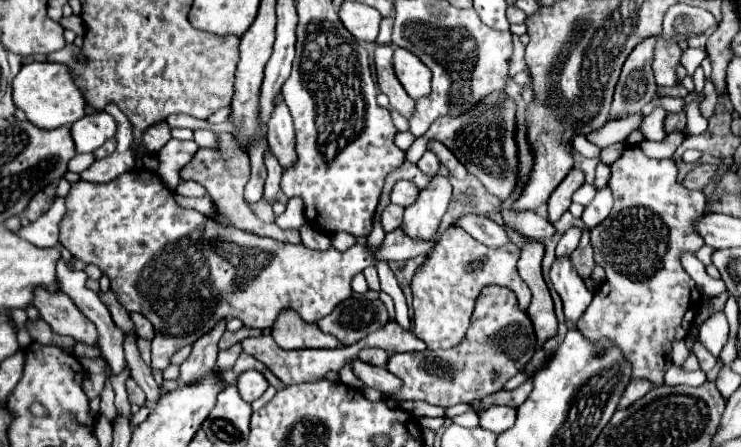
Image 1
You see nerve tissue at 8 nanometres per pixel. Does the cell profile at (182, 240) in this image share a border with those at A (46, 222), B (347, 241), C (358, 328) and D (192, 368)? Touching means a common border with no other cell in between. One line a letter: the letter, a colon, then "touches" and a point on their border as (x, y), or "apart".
A: touches (61, 221)
B: touches (344, 250)
C: touches (334, 308)
D: touches (209, 331)

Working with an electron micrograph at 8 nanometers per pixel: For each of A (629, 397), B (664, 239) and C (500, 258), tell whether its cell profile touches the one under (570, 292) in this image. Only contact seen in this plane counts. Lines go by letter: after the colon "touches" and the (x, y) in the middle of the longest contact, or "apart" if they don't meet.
A: apart
B: touches (586, 308)
C: apart

